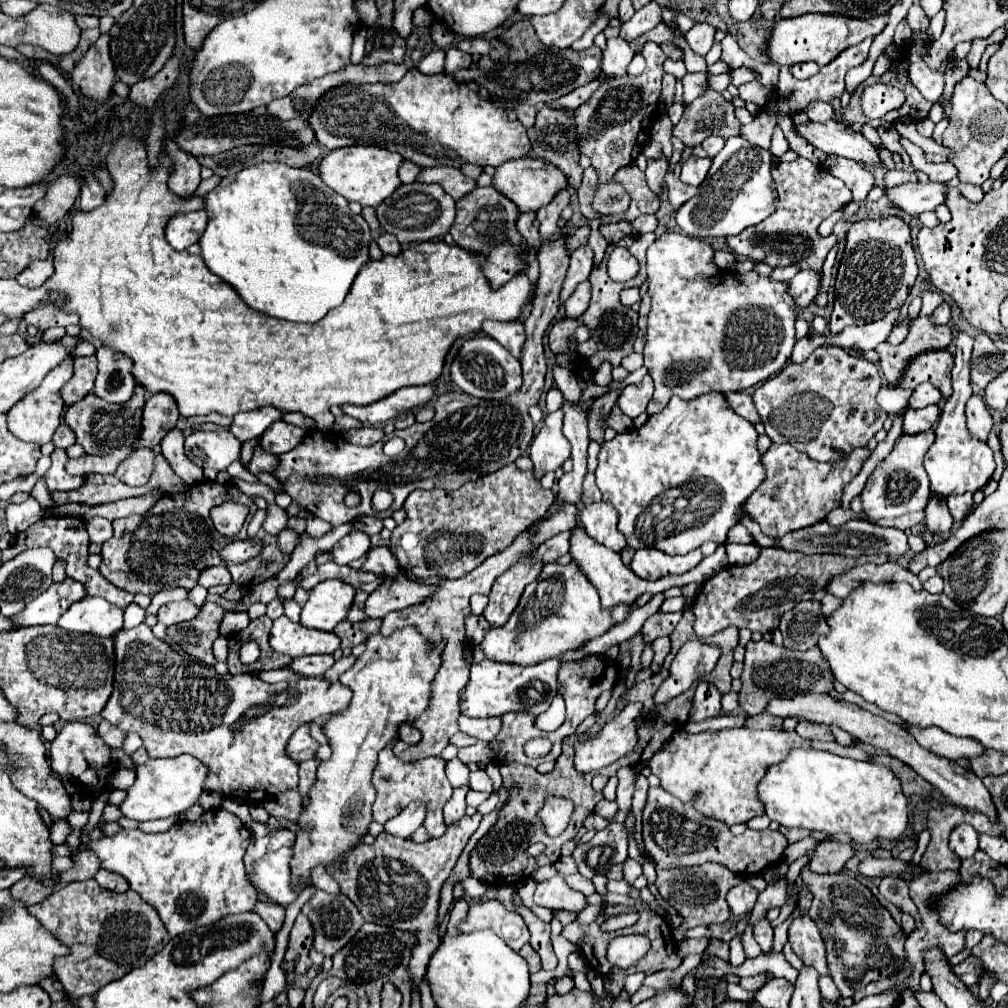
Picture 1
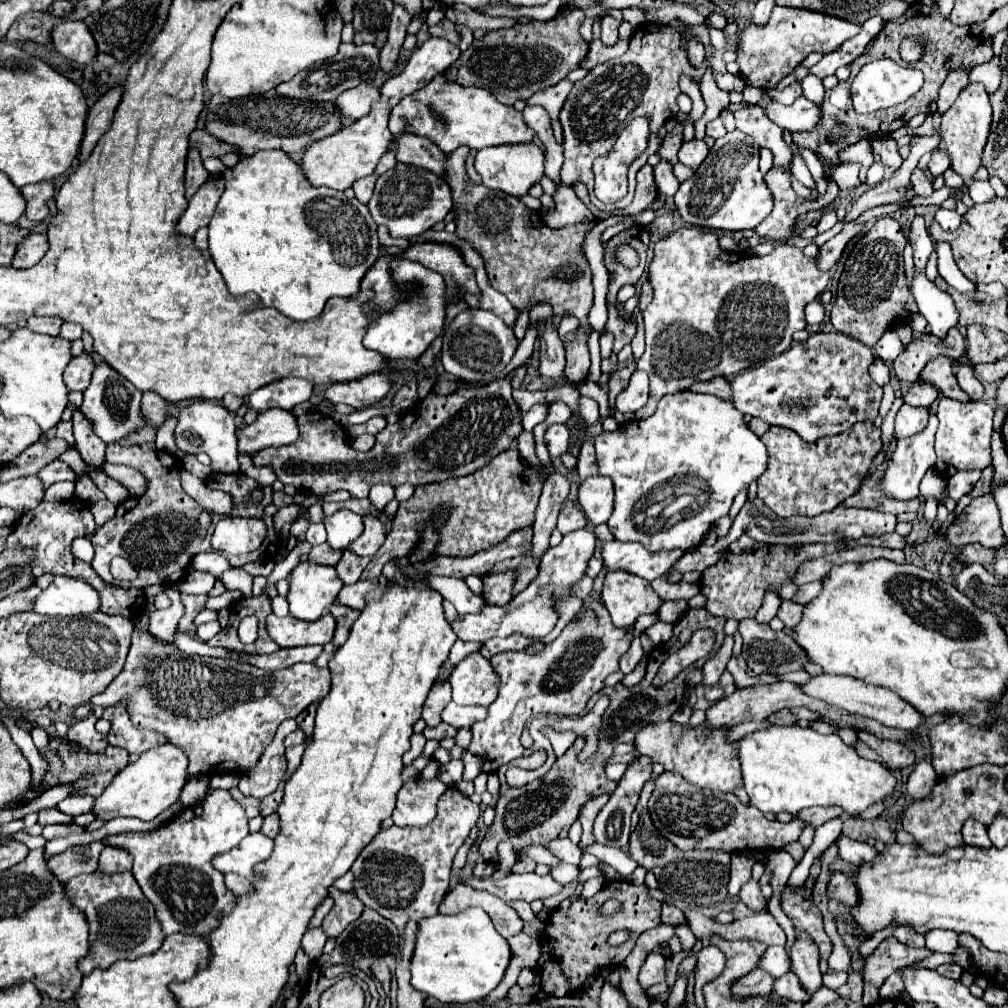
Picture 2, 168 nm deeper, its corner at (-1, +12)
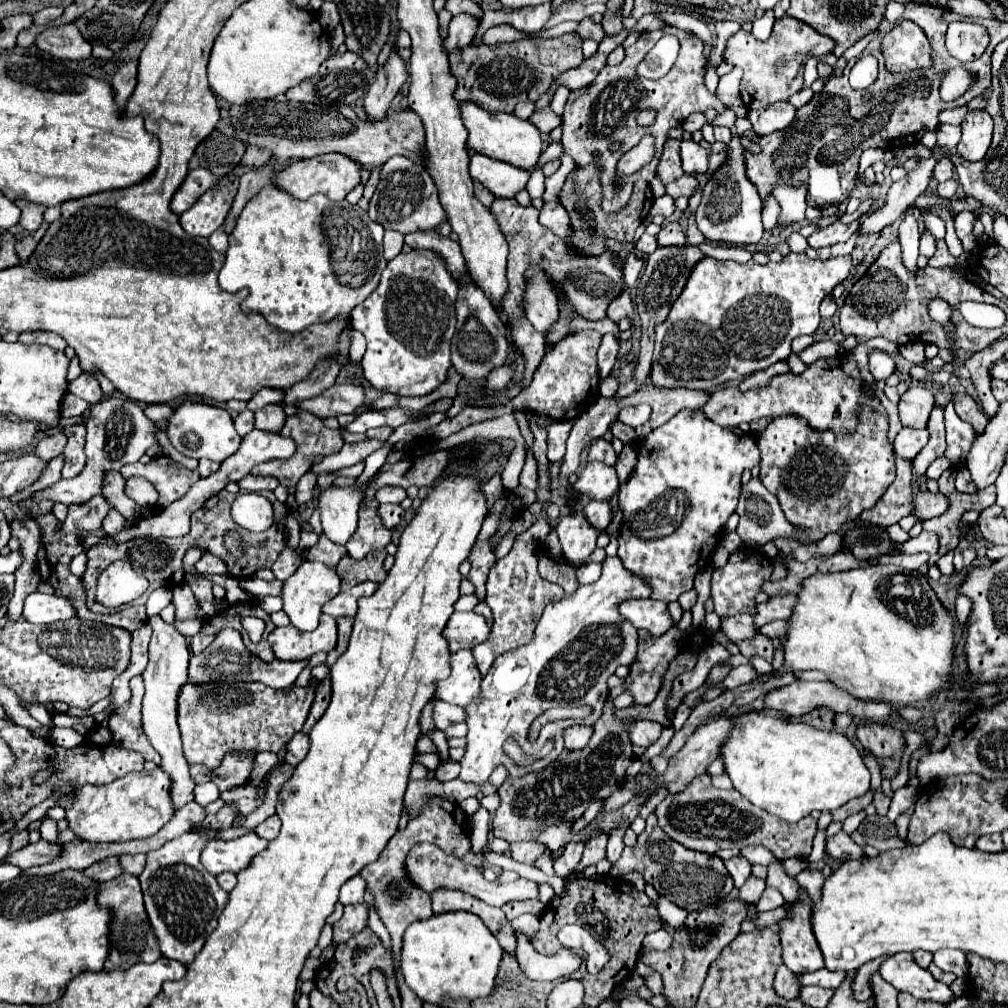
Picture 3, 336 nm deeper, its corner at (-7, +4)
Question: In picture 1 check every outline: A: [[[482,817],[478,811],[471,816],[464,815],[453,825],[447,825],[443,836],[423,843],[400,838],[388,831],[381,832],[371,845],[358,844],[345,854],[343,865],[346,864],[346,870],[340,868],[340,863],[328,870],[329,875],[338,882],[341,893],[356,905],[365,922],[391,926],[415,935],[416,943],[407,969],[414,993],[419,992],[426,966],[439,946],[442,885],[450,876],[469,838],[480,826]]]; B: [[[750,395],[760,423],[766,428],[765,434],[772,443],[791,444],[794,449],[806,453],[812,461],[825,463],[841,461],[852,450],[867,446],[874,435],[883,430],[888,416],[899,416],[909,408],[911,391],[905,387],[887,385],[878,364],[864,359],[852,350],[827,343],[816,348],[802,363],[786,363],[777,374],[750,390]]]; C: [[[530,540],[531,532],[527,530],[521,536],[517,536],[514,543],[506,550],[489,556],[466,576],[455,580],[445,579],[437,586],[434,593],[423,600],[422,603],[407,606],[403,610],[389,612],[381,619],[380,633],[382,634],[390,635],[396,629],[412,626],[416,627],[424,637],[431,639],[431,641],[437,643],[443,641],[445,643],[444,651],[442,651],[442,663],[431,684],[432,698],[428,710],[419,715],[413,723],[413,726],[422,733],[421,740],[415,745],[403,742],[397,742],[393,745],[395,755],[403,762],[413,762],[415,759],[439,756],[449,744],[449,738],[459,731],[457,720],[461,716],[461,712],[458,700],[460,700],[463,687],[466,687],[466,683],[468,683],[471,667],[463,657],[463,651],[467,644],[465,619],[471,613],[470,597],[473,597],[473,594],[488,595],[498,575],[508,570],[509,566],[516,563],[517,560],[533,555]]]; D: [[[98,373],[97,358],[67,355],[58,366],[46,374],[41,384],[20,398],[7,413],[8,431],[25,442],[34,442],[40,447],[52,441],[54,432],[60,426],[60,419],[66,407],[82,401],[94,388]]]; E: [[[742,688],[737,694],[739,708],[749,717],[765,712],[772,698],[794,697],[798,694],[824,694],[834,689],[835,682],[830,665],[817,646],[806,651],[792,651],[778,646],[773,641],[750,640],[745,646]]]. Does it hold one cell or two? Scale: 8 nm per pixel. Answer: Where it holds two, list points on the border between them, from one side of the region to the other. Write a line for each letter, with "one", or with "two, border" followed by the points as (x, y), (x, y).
A: one
B: two, border (884, 382), (879, 388), (875, 400), (889, 415)
C: one
D: two, border (74, 356), (72, 358), (73, 371), (71, 378), (60, 391), (61, 398), (66, 406)
E: one

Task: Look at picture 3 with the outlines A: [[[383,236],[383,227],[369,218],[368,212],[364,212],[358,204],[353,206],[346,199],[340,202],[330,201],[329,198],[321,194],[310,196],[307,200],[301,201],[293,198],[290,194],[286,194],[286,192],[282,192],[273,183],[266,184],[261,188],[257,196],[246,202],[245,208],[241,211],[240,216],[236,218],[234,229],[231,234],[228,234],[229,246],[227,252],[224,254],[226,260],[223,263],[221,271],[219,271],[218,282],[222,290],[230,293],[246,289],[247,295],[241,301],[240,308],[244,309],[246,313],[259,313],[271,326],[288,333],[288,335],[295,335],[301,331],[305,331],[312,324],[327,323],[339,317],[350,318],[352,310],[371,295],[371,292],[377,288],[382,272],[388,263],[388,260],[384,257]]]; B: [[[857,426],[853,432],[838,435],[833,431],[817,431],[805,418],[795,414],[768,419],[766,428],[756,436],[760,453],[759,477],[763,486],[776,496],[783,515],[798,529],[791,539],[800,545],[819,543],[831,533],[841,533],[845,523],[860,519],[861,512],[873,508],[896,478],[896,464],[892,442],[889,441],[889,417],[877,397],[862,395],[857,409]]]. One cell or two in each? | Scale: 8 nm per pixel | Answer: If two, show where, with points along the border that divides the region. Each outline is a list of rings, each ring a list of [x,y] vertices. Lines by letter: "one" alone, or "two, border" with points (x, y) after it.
A: one
B: one

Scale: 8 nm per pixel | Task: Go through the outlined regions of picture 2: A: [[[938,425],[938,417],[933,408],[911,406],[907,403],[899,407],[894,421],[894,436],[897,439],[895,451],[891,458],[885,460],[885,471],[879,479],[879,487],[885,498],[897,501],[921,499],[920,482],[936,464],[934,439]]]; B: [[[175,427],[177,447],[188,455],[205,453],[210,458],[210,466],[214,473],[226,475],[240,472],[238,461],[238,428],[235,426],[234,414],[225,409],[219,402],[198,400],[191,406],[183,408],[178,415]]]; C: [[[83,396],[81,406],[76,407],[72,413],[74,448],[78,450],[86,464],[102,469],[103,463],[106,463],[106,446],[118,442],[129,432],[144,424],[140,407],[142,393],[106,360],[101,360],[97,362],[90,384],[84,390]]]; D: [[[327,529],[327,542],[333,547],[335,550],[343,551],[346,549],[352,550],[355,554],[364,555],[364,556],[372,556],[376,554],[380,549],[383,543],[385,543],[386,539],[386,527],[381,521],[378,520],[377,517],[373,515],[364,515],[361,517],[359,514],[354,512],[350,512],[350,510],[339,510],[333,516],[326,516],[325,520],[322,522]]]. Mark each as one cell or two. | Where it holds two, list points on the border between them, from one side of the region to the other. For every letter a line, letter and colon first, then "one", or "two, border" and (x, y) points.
A: two, border (930, 409), (928, 422), (922, 429), (908, 437), (897, 439)
B: one
C: two, border (80, 407), (81, 411), (90, 421), (93, 431), (107, 445)
D: two, border (363, 517), (362, 534), (348, 548)

